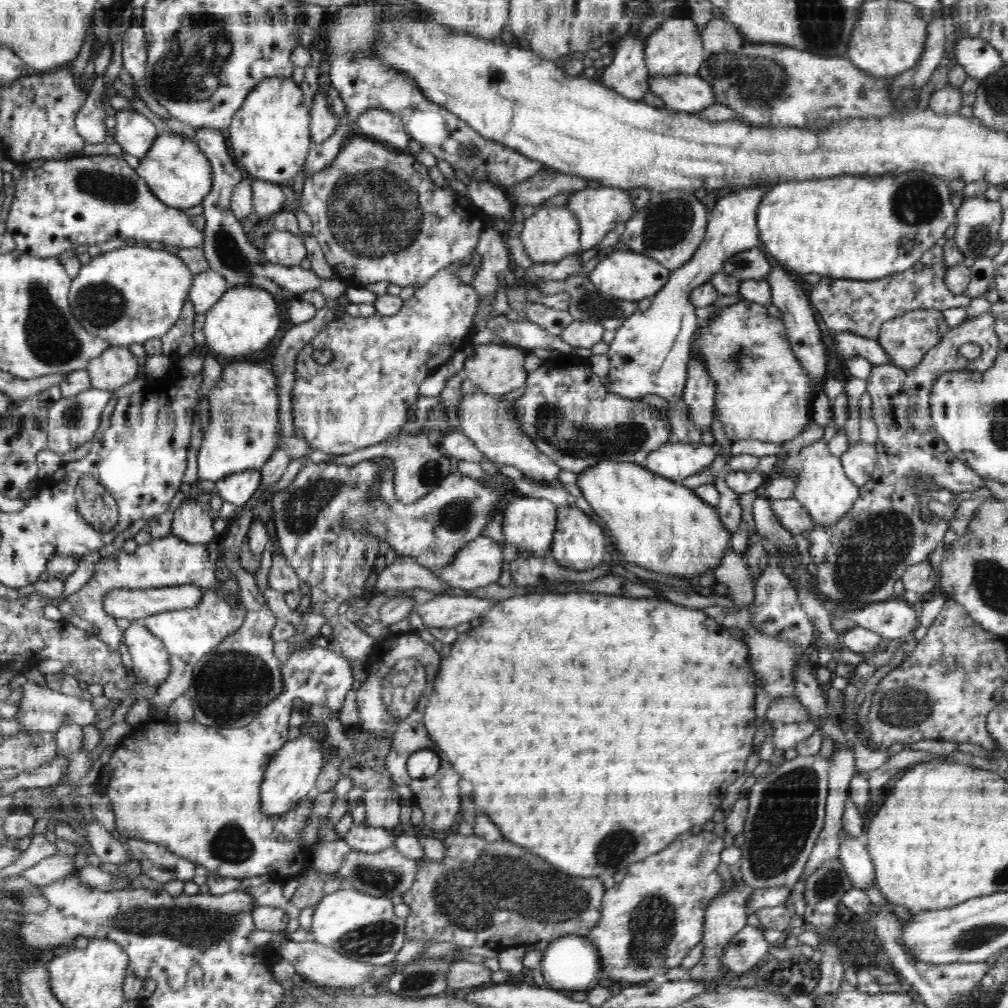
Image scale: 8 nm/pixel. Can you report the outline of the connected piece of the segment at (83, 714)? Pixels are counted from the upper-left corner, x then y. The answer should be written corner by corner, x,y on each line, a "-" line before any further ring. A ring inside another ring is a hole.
28,680
22,685
23,699
21,700
19,712
14,719
22,724
22,730
26,731
48,731
56,732
62,724
78,724
82,727
91,725
95,721
98,710
92,705
90,700
80,699
78,697
66,696
52,690
47,685
42,687

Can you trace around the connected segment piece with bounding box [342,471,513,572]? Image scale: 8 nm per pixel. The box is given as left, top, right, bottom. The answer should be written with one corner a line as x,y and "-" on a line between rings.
455,471
430,494
410,504
399,500
394,500
394,504
386,504
381,501
381,496
379,499
362,500
342,514
342,527
358,531
368,529
370,535
388,542
398,557
412,557
418,564
434,572
449,565
458,550
482,534
486,521
499,509
500,496
504,491
508,495
513,494
507,486
488,487

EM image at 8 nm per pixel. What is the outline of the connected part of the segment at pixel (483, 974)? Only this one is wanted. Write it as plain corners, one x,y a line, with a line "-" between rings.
455,960
446,973
447,990
490,985
492,973
484,964

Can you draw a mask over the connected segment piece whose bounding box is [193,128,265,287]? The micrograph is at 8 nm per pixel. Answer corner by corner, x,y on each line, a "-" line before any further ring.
206,128
196,129
196,137
193,141
201,148
201,151
208,157
209,163
211,164
212,174
213,174
213,183
211,186
211,191
204,197
204,200
201,202
203,206
203,215
205,216
205,227
203,230
204,233
204,252
209,262
210,269
216,271
230,282
232,287
237,287
240,285
248,285
252,287
250,283
250,275
252,274
251,266
259,265
264,262
265,258
262,253
262,250
256,248
250,240
246,237
246,232
243,229
243,226
240,224
240,221
235,217
235,214
231,211
230,201
234,188
238,182
242,180
244,176
247,176
246,173
241,170
230,152
228,152
228,146
226,146
226,140
222,132
218,130
207,130

